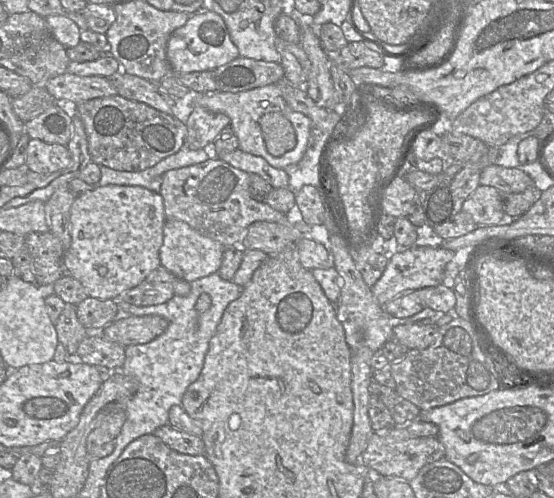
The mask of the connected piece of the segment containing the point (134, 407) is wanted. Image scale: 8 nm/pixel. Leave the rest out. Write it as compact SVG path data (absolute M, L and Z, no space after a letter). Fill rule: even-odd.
M218 272L194 280L190 286L188 295L174 295L169 301L158 305L135 306L121 299L117 300L121 316L158 315L169 322L167 330L151 342L125 347L125 361L120 372L135 378L139 387L127 402L126 421L119 435L114 439L115 445L119 445L122 451L136 438L154 434L158 427L169 425L170 408L181 405L186 389L199 377L209 342L216 332L223 313L229 303L241 295L243 289L232 280L222 279ZM202 293L210 296L211 306L206 312L199 314L195 304Z

